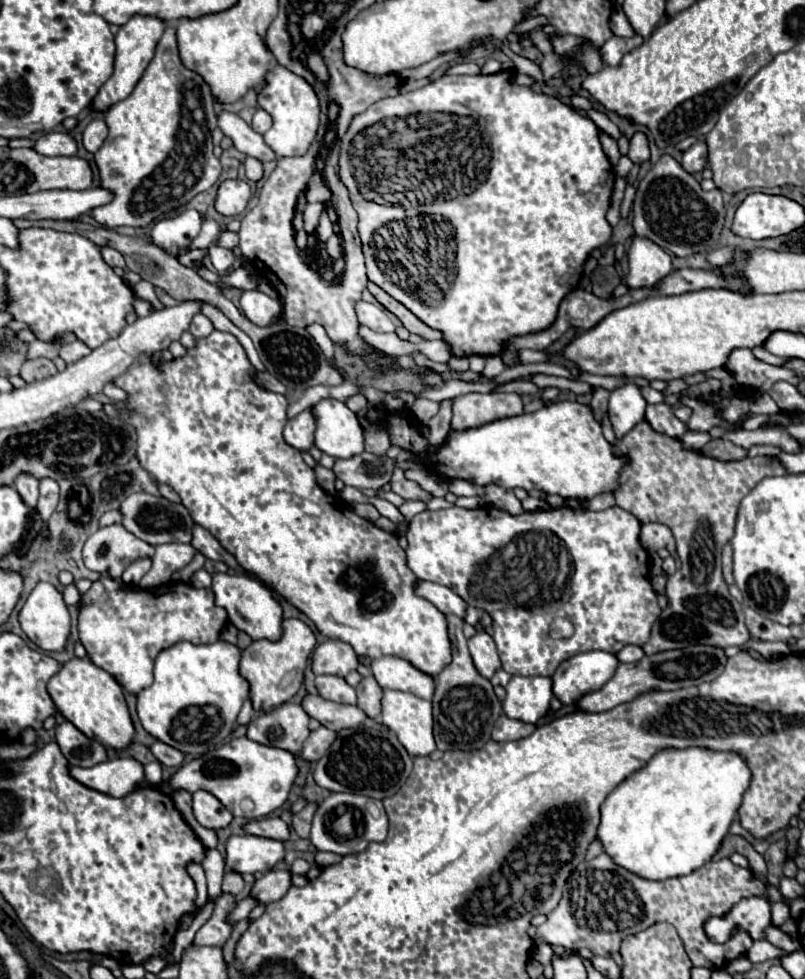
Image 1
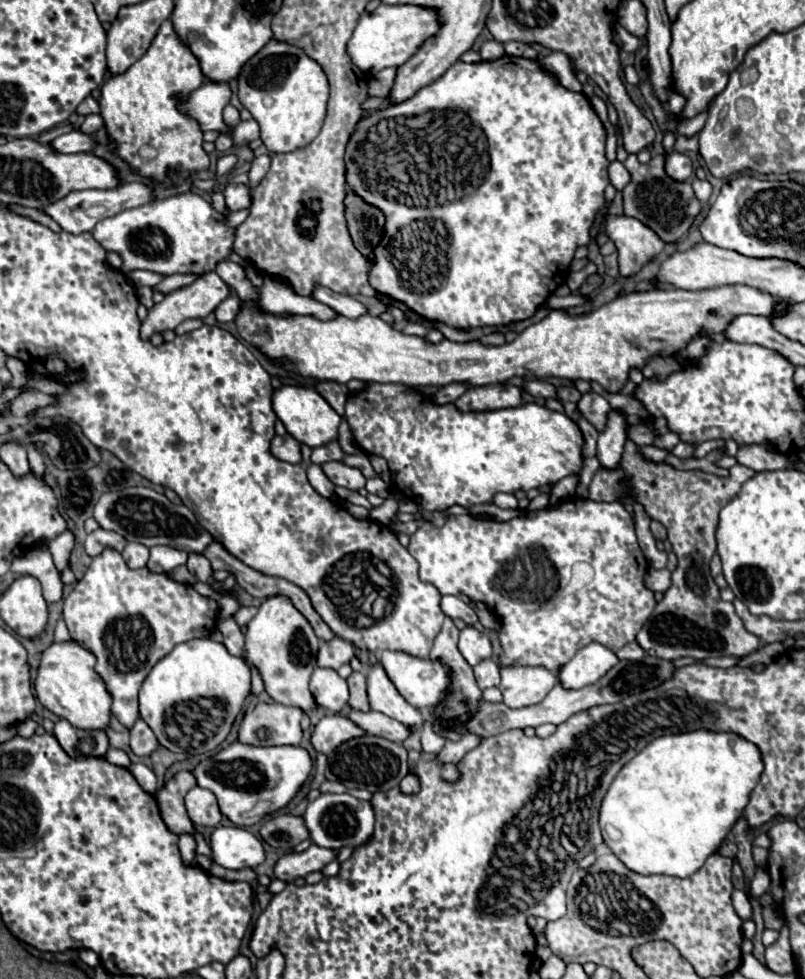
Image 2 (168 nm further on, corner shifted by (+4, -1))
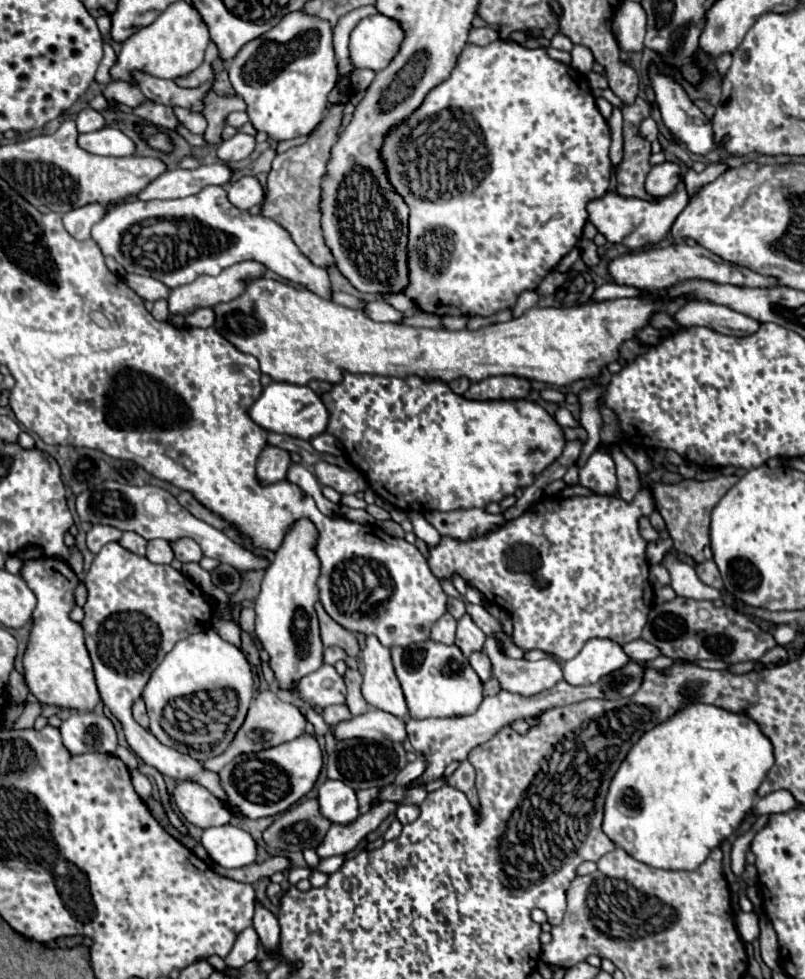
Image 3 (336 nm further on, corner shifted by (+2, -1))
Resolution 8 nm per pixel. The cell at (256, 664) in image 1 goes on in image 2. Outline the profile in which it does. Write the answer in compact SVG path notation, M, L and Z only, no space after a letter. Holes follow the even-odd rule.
M272 597L266 599L256 617L248 623L246 643L244 643L244 661L250 667L256 667L266 693L282 705L300 707L300 709L314 709L314 697L308 689L310 673L316 667L316 653L318 653L318 637L314 635L310 623L294 609L294 605L286 597Z

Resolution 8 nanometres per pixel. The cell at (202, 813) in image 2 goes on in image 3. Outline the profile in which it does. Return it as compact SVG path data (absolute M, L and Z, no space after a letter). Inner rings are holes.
M190 781L176 783L172 799L176 803L176 809L182 813L182 817L200 829L212 825L228 825L232 819L224 803L198 783Z

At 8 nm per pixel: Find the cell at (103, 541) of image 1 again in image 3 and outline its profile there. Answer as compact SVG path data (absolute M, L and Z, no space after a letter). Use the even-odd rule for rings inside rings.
M92 525L92 529L88 531L88 537L86 537L86 543L92 553L98 553L102 545L106 545L110 541L120 541L120 537L122 537L122 531L118 531L116 527Z

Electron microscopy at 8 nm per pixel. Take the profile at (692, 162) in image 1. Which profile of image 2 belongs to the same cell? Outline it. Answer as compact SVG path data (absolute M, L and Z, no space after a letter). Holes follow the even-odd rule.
M680 151L668 153L666 155L666 173L676 181L688 181L694 175L690 157L680 153Z

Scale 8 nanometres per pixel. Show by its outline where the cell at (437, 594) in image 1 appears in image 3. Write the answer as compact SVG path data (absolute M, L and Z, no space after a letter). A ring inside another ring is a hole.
M466 603L466 611L472 615L472 619L476 621L476 625L478 625L488 637L500 639L500 641L498 641L500 647L512 639L508 633L502 631L502 623L500 623L498 619L494 619L482 605L470 605L470 603Z

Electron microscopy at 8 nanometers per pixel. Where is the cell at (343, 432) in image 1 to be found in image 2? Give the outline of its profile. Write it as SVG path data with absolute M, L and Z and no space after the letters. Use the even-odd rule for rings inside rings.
M282 385L282 389L274 391L272 397L274 403L274 411L278 415L278 419L284 423L286 431L296 437L300 443L316 449L322 445L328 445L332 441L338 441L338 427L340 427L340 415L330 407L330 403L316 393L314 389L304 389L304 387L290 387L290 385Z

